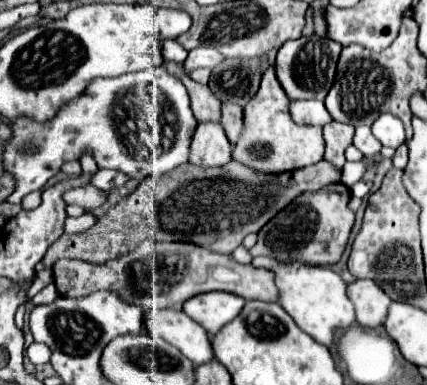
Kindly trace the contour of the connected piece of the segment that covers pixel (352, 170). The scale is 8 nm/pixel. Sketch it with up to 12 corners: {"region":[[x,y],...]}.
{"region":[[368,161],[346,163],[342,169],[342,183],[354,185],[362,179]]}

